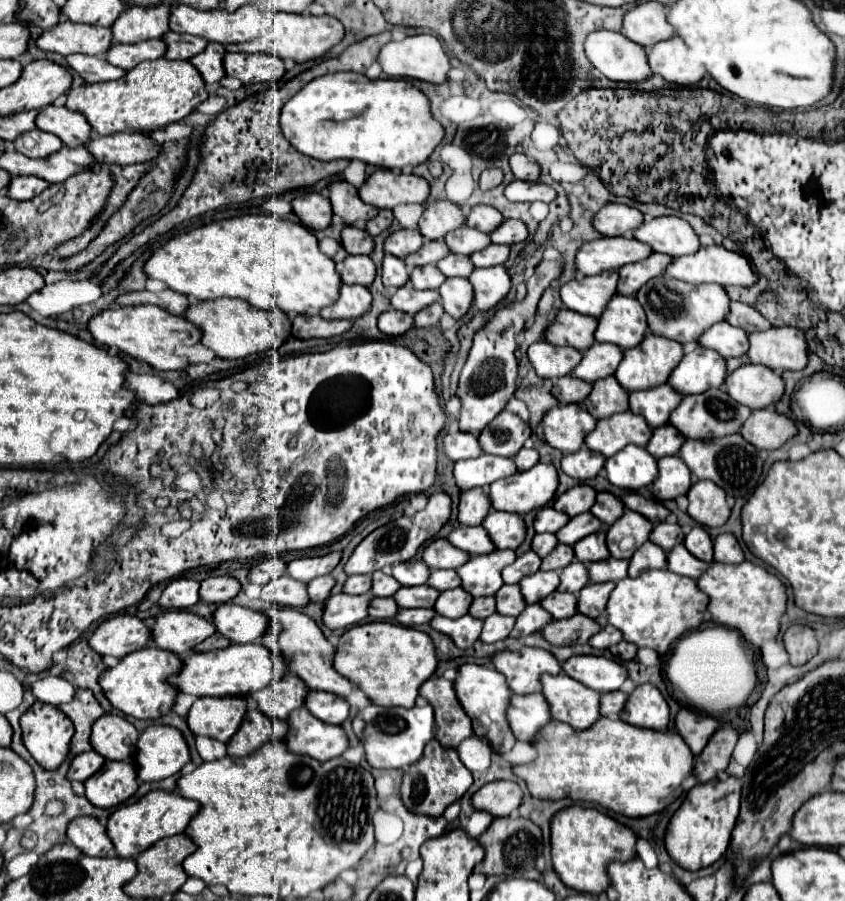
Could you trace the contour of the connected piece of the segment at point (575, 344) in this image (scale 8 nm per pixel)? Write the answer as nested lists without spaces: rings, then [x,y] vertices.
[[[561,309],[555,323],[547,329],[545,337],[551,345],[587,351],[595,343],[593,339],[595,329],[597,329],[595,317],[587,317],[571,309]]]

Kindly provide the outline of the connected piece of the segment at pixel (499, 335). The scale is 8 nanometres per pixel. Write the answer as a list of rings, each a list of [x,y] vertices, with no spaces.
[[[541,261],[537,265],[535,273],[527,281],[525,301],[523,303],[509,303],[507,307],[499,309],[497,315],[475,335],[475,341],[473,341],[469,359],[461,371],[459,389],[457,389],[457,395],[463,401],[461,415],[459,415],[459,429],[461,431],[479,435],[505,409],[507,401],[513,397],[513,393],[517,389],[515,383],[519,377],[519,371],[517,371],[519,365],[515,359],[515,351],[517,351],[515,337],[523,331],[525,321],[535,315],[537,301],[539,301],[541,293],[551,285],[551,281],[559,279],[561,273],[563,273],[561,261]]]

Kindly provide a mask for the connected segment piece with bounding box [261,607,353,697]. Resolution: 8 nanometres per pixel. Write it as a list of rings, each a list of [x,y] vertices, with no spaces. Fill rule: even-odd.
[[[277,607],[267,609],[265,615],[269,615],[269,629],[261,637],[261,645],[265,645],[275,655],[281,653],[287,661],[289,671],[295,673],[299,679],[303,679],[309,689],[329,691],[343,697],[347,697],[353,691],[353,683],[349,683],[349,679],[343,679],[343,675],[339,675],[333,669],[335,647],[325,639],[325,635],[321,633],[321,629],[311,617],[307,617],[297,609],[289,611],[289,609],[277,609]],[[273,625],[281,625],[281,631],[273,631]]]

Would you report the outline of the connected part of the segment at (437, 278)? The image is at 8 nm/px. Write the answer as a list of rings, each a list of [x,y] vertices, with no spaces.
[[[425,265],[425,267],[417,267],[411,273],[411,283],[415,289],[439,289],[441,283],[447,277],[435,267],[435,265]]]

